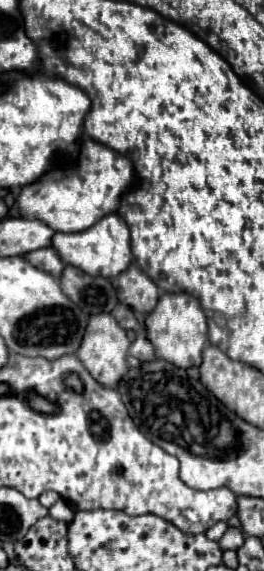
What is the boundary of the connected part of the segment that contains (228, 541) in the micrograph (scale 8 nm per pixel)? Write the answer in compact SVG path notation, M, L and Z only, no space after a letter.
M229 527L229 529L223 533L223 537L219 539L219 547L221 547L223 551L227 551L227 549L237 551L237 549L243 545L243 541L245 541L243 531L241 531L239 527Z

